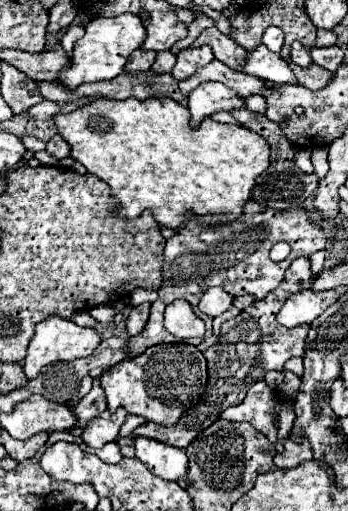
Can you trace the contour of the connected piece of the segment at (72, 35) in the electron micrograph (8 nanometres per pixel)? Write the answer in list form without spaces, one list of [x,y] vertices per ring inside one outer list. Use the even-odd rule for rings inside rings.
[[[71,26],[71,28],[65,32],[65,36],[63,36],[63,40],[61,40],[61,46],[65,48],[65,54],[67,54],[67,56],[71,56],[73,44],[75,44],[83,34],[85,34],[85,28],[83,28],[83,26]]]

